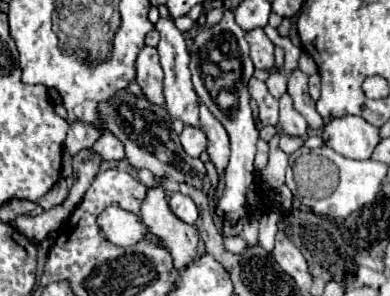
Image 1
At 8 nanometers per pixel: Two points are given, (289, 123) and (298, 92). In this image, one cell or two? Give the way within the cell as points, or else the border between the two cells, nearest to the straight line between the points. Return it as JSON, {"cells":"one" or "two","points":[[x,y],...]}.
{"cells":"two","points":[[287,93],[292,98],[294,108],[306,119],[310,132]]}

